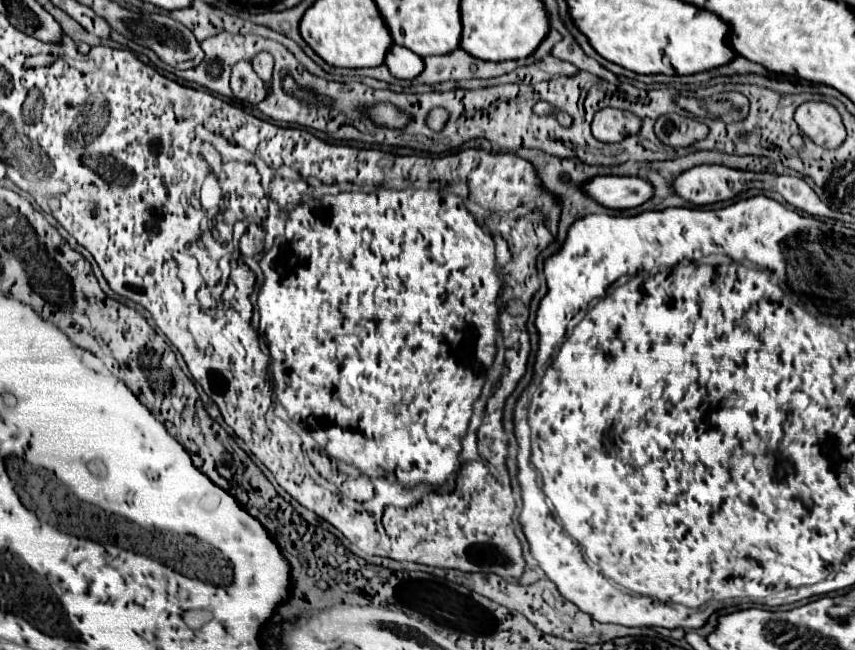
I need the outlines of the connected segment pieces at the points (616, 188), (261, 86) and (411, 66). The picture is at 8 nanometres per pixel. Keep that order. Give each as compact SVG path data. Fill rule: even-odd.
M597 175L593 179L587 179L581 191L609 209L637 207L653 195L653 187L649 185L649 181L639 177L615 175Z
M239 61L231 73L231 89L237 99L247 103L259 103L267 97L265 83L257 77L249 61Z
M393 45L389 49L385 65L397 79L415 79L425 69L425 63L419 55L415 55L413 51L407 51L407 47L399 47L399 45Z

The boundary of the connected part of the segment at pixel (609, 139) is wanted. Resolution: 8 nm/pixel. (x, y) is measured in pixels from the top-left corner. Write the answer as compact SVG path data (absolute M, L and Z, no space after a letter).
M605 107L601 109L591 123L591 133L597 141L603 143L619 143L627 135L635 135L641 129L639 117L635 117L631 111Z

